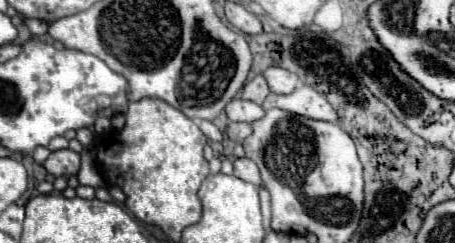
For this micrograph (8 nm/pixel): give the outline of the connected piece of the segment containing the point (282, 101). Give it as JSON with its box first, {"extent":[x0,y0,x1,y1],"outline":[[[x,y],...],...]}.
{"extent":[261,86,339,122],"outline":[[[299,86],[291,94],[269,94],[261,106],[265,110],[281,108],[285,112],[307,116],[313,120],[325,120],[325,122],[339,120],[335,108],[311,86]]]}

